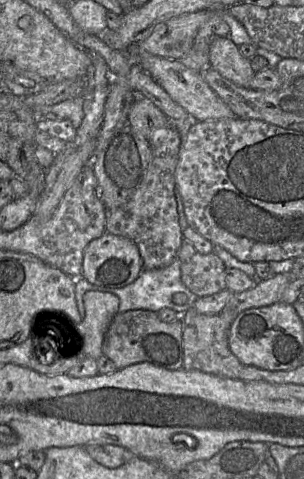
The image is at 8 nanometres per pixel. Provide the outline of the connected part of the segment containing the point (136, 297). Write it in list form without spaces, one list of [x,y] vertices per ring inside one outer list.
[[[176,258],[169,266],[161,269],[143,270],[140,276],[131,284],[122,288],[110,288],[104,286],[97,286],[89,283],[86,279],[80,277],[76,278],[76,301],[80,316],[85,317],[84,296],[88,291],[99,291],[114,294],[119,298],[120,313],[130,310],[150,310],[159,312],[164,308],[177,310],[177,304],[174,302],[173,297],[176,293],[184,293],[187,296],[189,306],[193,306],[198,297],[190,291],[181,281],[181,262]]]

